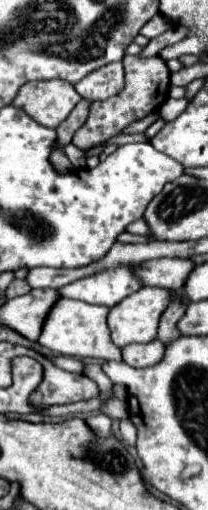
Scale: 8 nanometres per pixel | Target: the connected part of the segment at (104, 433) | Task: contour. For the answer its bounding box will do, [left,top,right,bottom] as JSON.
[85,414,113,438]

